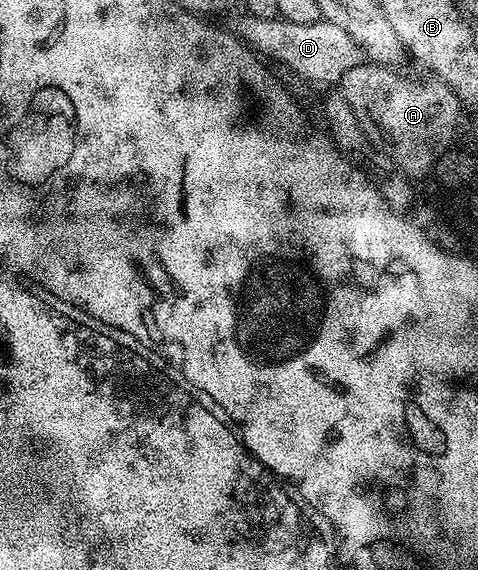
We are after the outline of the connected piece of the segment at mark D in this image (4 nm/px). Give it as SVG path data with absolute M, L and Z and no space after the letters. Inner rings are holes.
M244 16L238 29L241 42L252 47L257 54L265 59L273 58L273 63L289 66L296 74L297 79L305 78L308 82L332 82L338 84L346 72L358 68L362 64L362 51L344 29L338 24L326 21L314 24L294 24L285 18L274 20L258 20L251 16Z

